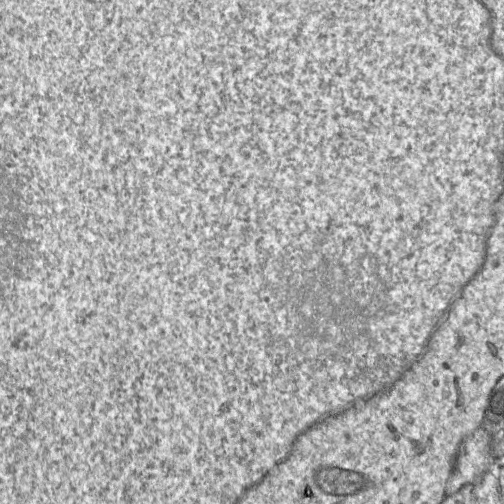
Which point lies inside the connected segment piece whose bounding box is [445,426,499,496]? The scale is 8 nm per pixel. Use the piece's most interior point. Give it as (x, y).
(474, 459)

